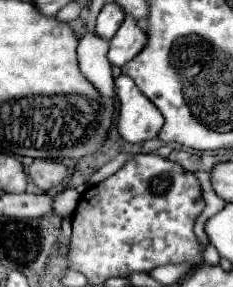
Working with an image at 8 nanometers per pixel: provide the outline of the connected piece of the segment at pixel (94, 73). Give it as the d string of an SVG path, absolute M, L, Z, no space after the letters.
M85 34L79 42L79 48L77 48L79 68L81 68L83 76L103 96L115 96L111 64L107 60L107 50L109 50L109 44L103 38L99 38L97 34Z

